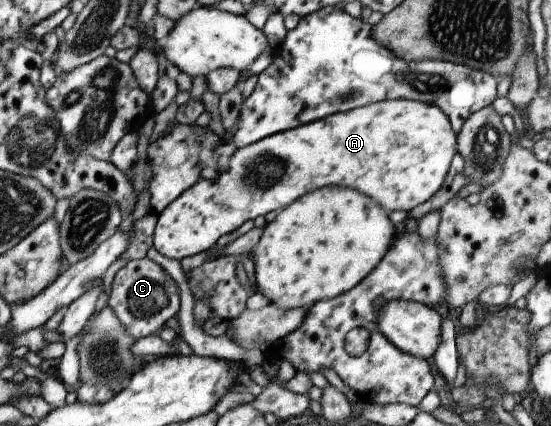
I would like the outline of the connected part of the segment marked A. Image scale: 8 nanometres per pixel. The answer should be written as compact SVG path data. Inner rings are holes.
M399 99L379 101L353 108L349 112L327 115L325 118L263 137L253 144L235 148L227 170L220 171L213 179L200 178L156 214L152 245L164 257L180 261L213 248L218 238L239 228L243 222L263 217L271 210L284 209L297 196L303 196L323 186L353 188L377 202L383 210L401 210L408 213L439 190L455 153L456 134L442 110L433 105Z

